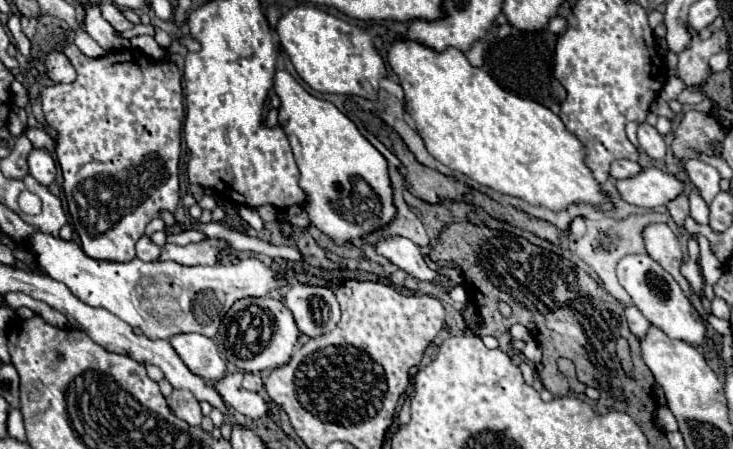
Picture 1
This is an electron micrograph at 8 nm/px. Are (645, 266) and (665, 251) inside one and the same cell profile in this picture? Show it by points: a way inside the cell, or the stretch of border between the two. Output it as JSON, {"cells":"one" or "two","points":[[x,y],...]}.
{"cells":"two","points":[[646,253],[677,280],[680,288],[690,299]]}

